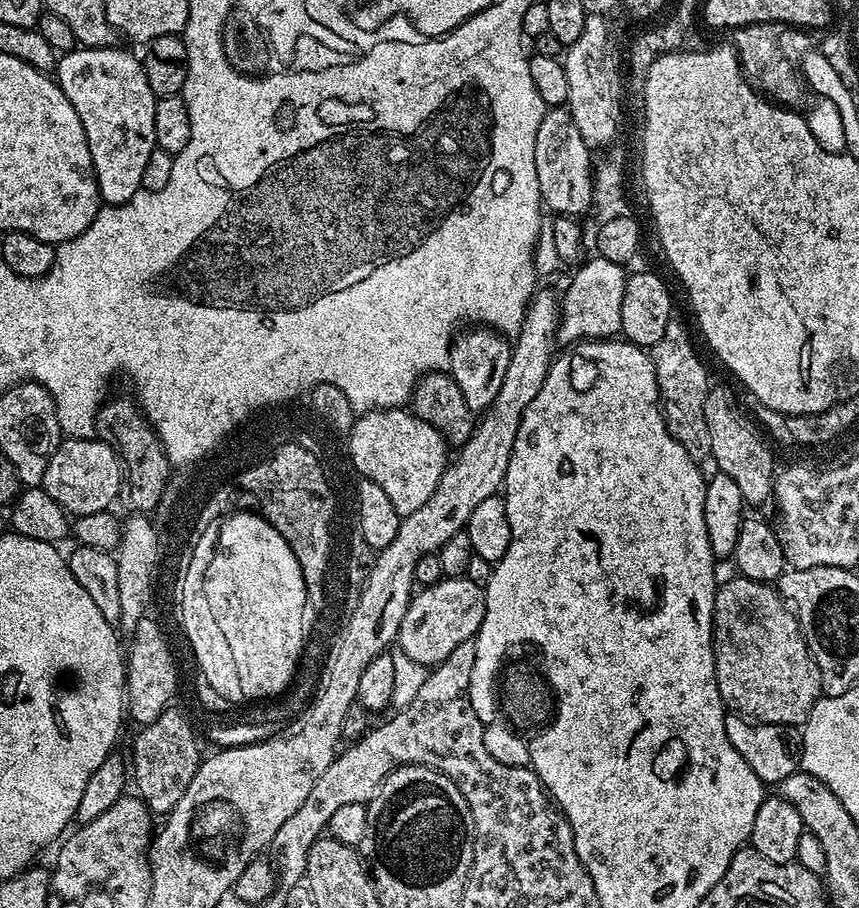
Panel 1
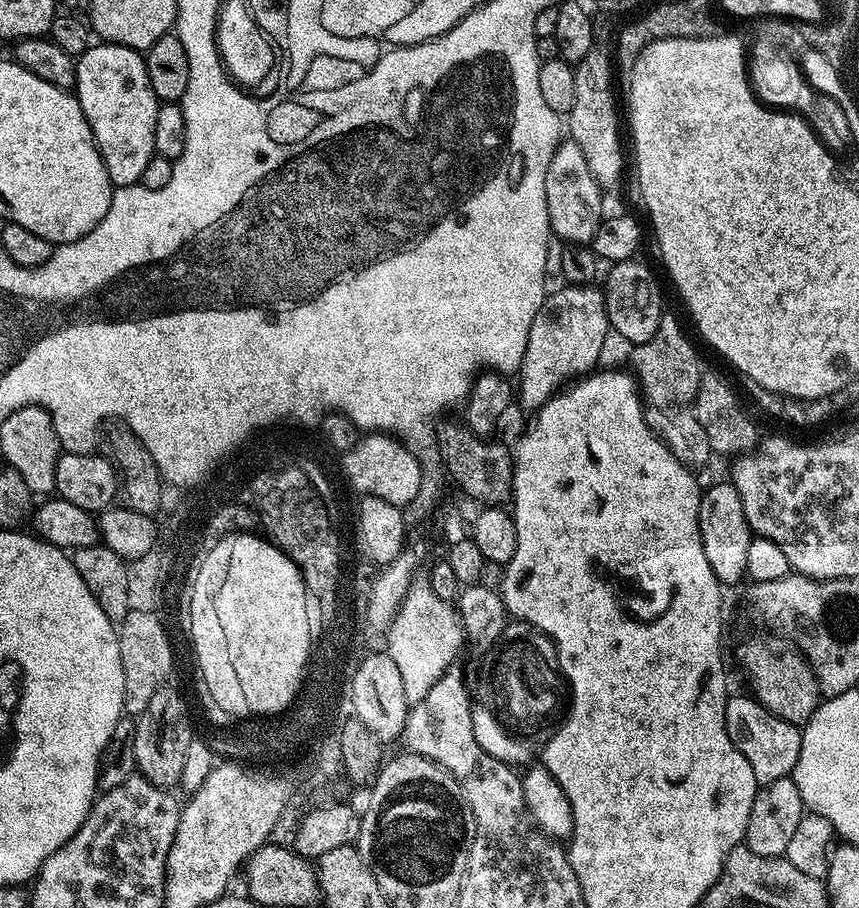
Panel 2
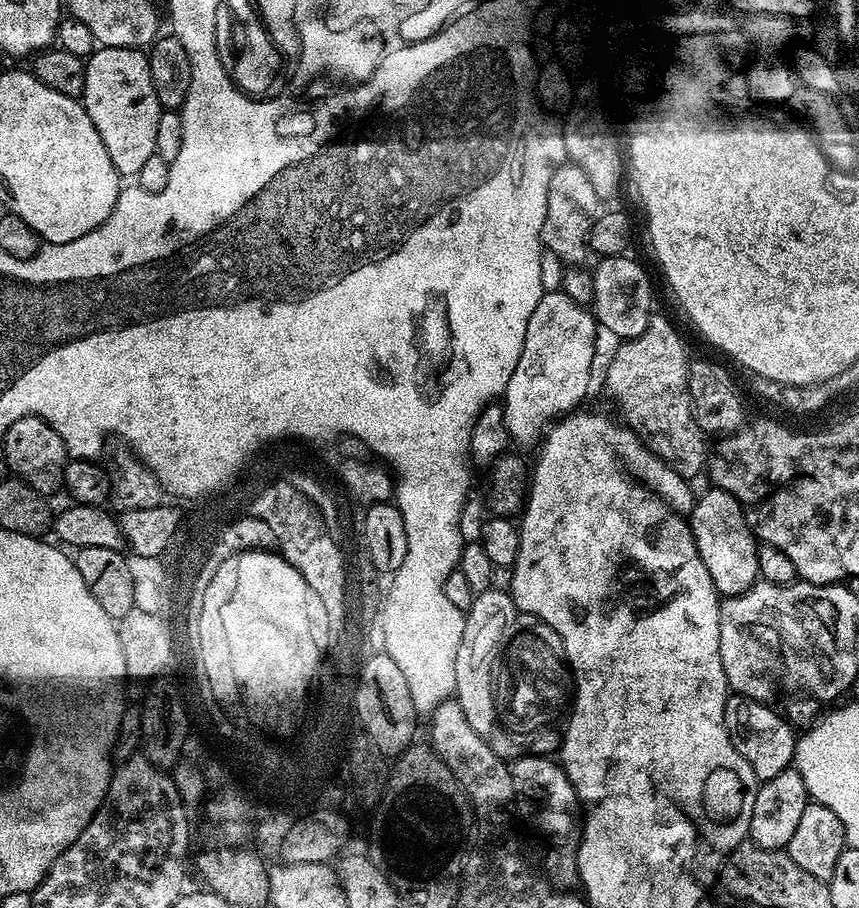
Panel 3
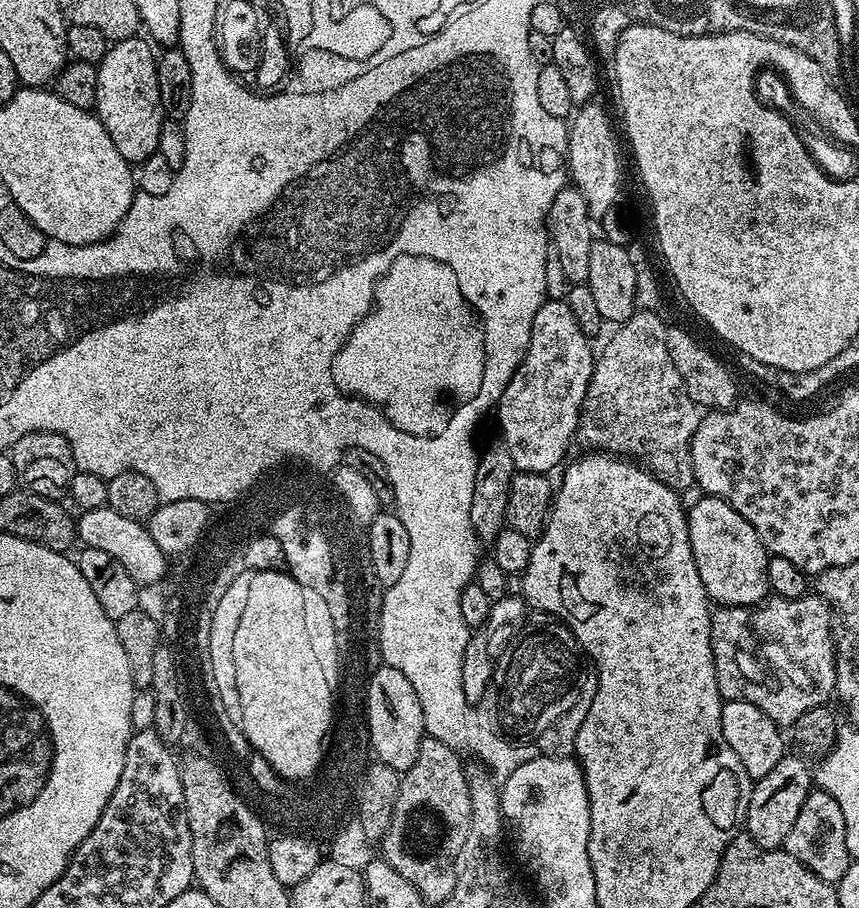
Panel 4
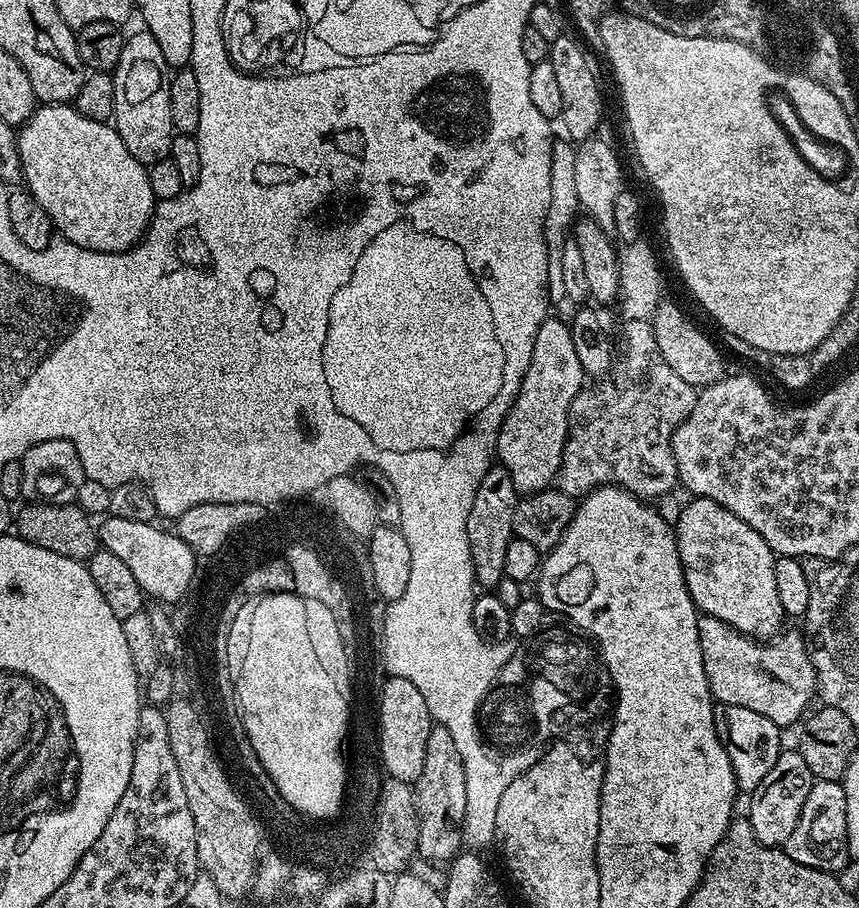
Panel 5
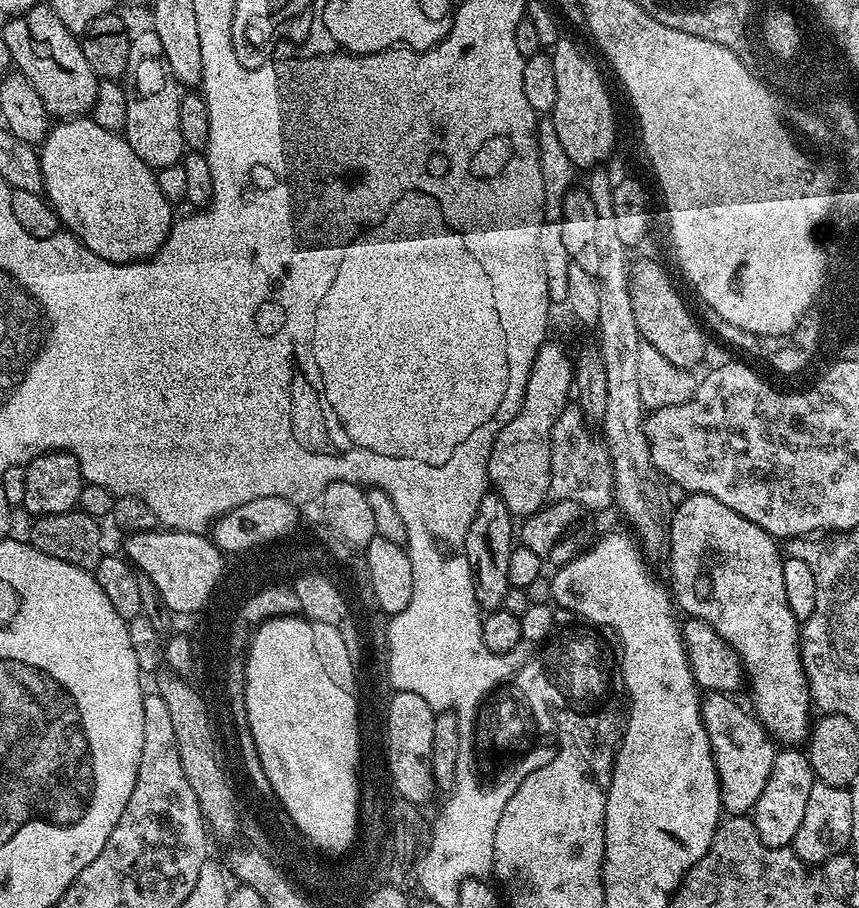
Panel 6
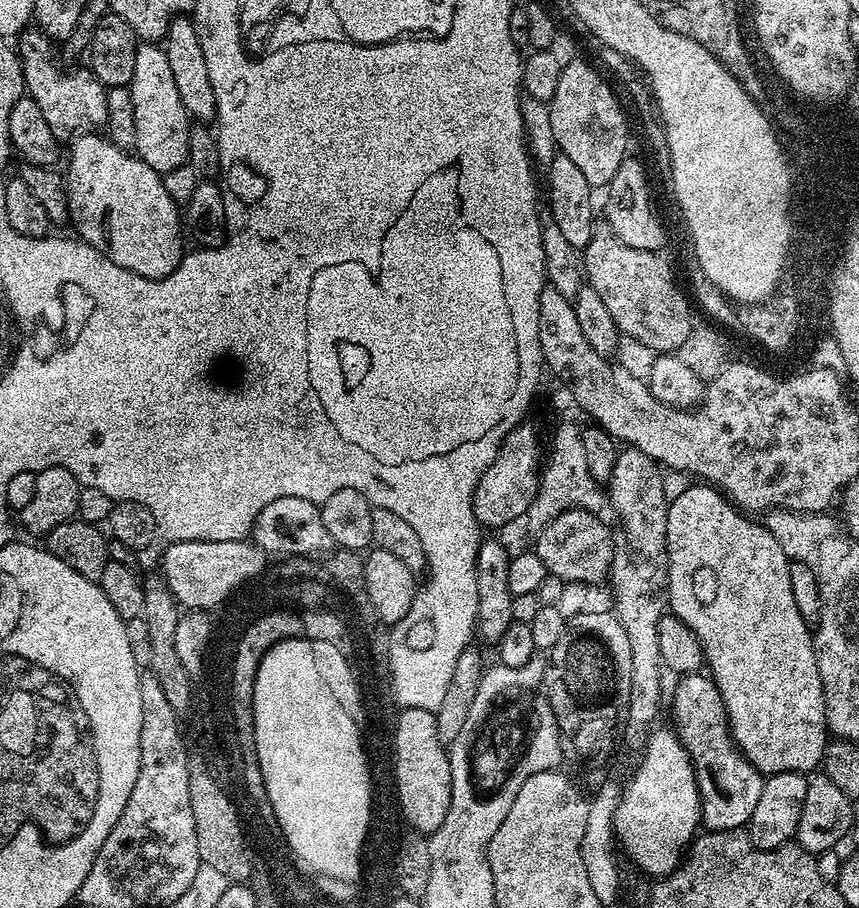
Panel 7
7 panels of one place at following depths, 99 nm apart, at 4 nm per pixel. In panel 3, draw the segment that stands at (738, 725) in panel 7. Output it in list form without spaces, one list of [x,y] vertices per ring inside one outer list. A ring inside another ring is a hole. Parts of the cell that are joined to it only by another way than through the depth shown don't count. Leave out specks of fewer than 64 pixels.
[[[715,486],[709,489],[709,492],[701,496],[699,493],[695,497],[690,513],[692,537],[706,570],[710,570],[710,578],[717,593],[724,598],[741,596],[760,580],[758,541],[744,518],[744,508],[734,498],[734,494]]]

